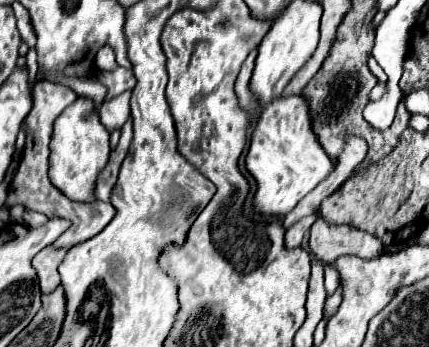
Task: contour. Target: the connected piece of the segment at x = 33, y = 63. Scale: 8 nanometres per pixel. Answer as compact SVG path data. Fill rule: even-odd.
M30 49L28 57L26 57L26 63L28 63L28 83L30 83L30 93L32 93L32 85L36 81L36 71L38 71L38 61L36 61L36 51Z

